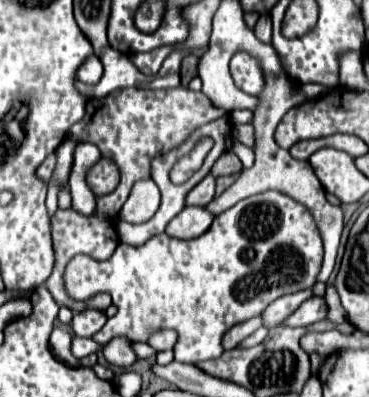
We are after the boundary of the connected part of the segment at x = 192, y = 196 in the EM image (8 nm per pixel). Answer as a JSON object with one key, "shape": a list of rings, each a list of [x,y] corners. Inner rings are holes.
{"shape":[[[209,174],[205,176],[187,196],[185,204],[187,206],[207,206],[215,196],[215,178]]]}

